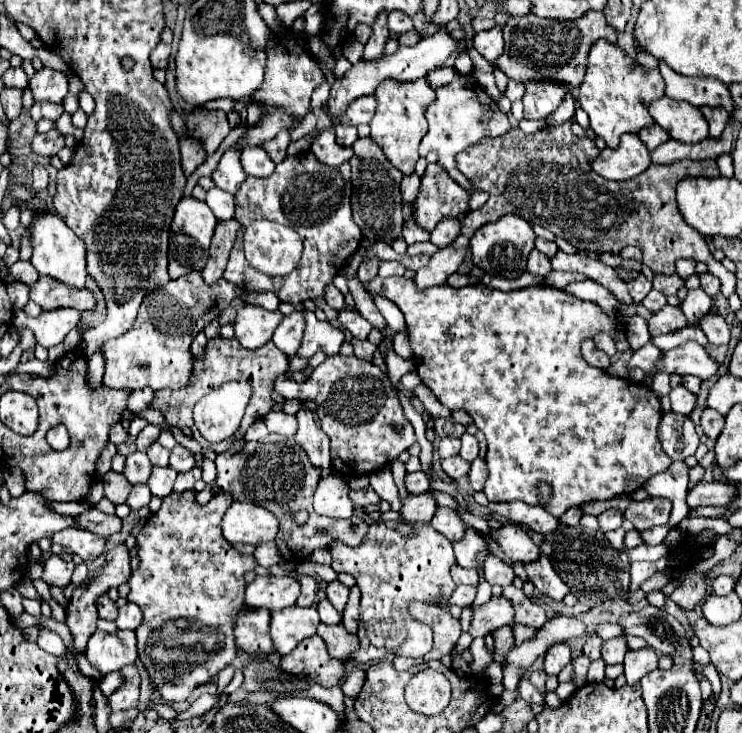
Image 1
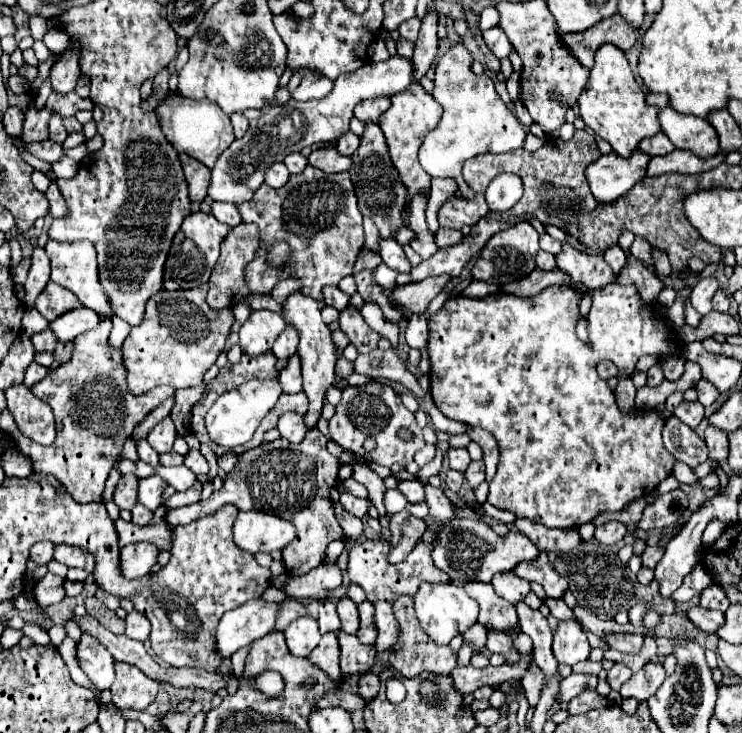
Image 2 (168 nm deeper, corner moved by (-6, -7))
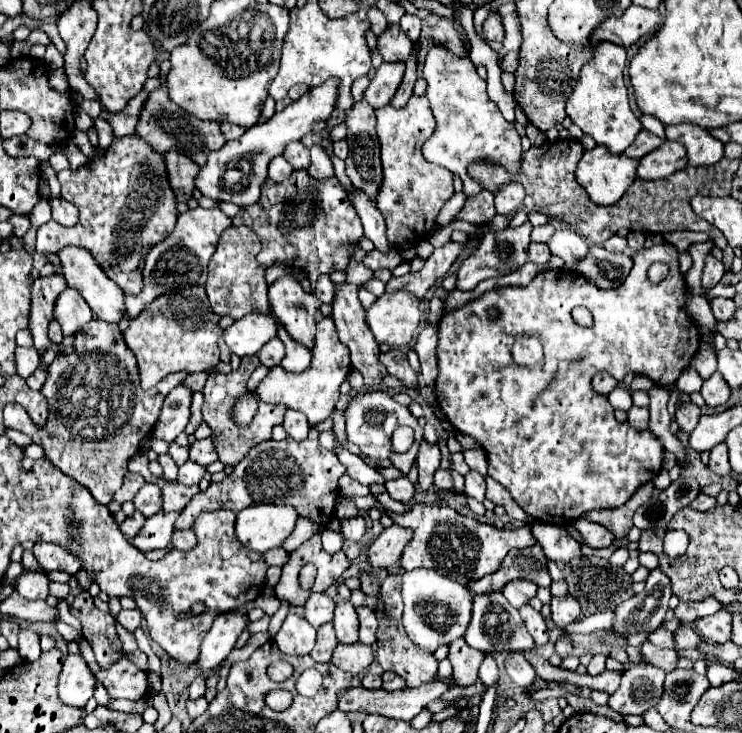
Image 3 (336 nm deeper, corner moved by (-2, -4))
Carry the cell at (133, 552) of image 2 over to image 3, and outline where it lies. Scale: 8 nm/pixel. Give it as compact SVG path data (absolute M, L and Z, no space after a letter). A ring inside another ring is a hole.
M158 512L154 516L150 516L142 530L130 540L130 544L134 548L138 548L142 554L150 552L150 550L162 550L168 548L170 544L170 536L174 532L174 522L178 518L178 512ZM160 516L160 518L156 518Z

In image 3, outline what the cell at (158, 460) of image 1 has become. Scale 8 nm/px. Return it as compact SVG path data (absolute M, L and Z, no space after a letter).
M172 442L172 444L170 444L168 454L172 456L172 460L174 460L178 466L180 466L180 464L184 464L184 462L188 460L188 448L180 448L176 442Z

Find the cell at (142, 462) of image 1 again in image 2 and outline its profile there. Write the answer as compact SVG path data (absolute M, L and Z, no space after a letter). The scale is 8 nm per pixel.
M152 475L152 477L140 479L138 503L142 503L150 511L156 511L162 505L164 489L166 489L166 481L160 475Z

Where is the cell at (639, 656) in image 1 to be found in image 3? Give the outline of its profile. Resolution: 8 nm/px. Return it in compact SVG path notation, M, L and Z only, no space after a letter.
M654 664L628 666L622 674L620 688L610 696L608 706L620 714L642 714L656 706L662 696L664 670Z

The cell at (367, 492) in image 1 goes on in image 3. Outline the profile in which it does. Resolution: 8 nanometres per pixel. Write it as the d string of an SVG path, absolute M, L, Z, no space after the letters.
M346 498L346 500L336 504L334 514L336 514L336 518L352 518L352 516L358 514L358 508L356 508L356 504L350 498Z

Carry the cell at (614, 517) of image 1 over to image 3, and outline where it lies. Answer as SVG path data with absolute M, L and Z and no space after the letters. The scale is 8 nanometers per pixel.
M578 518L576 522L572 522L572 526L584 536L584 540L590 548L608 548L616 538L606 526L588 522L586 518Z

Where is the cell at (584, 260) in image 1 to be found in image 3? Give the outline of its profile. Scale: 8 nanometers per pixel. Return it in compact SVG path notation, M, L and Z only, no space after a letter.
M570 228L558 230L558 232L550 238L548 248L550 248L552 256L562 258L562 260L564 260L564 268L566 268L566 270L572 270L572 272L576 270L576 264L578 264L582 258L586 258L588 252L590 252L586 240L584 240L578 232L574 232L574 230L570 230Z

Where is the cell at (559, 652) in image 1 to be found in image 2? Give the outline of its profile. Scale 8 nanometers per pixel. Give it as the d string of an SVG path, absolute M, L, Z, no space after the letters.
M574 619L558 623L552 649L554 649L558 663L566 663L566 665L586 661L590 655L590 645L588 645L586 633L582 631L580 623Z

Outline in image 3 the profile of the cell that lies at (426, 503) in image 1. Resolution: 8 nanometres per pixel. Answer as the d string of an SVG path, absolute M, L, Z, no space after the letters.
M392 524L384 528L384 532L370 544L368 548L368 562L374 568L392 568L400 556L402 550L408 546L412 538L412 530Z

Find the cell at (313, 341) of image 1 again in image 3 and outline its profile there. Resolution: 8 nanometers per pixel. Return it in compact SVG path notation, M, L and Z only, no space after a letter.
M282 276L268 288L268 302L272 314L278 322L282 322L286 332L296 342L312 350L316 338L316 312L320 308L320 300L304 292L292 276Z

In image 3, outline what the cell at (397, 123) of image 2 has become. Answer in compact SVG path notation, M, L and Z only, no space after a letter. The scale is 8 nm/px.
M414 94L402 108L378 108L376 118L384 168L384 182L376 206L386 220L390 244L394 248L400 248L404 242L412 242L416 246L428 238L436 226L436 216L442 204L454 194L454 174L422 158L420 146L434 132L434 116L426 96Z

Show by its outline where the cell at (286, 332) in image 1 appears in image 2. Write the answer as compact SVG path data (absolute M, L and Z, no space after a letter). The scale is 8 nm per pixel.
M286 327L286 331L282 331L278 341L272 345L272 353L278 359L288 359L290 355L296 353L296 347L298 347L298 331L294 327Z

